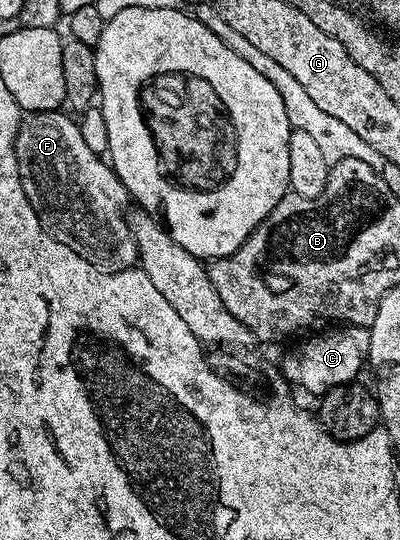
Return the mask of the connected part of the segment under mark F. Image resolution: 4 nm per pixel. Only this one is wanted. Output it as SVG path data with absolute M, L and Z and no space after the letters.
M51 109L21 116L16 136L16 173L20 176L22 191L26 191L26 199L34 207L44 228L58 239L58 243L70 247L70 251L86 259L86 263L97 265L105 271L133 268L138 258L126 216L130 205L128 188L118 179L111 164L103 156L90 151L82 139L79 124L75 120L71 121L67 115L67 112Z

